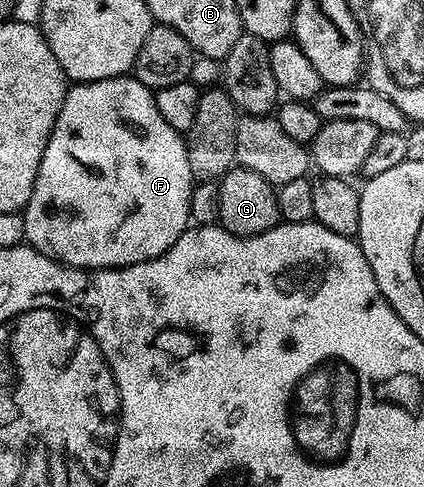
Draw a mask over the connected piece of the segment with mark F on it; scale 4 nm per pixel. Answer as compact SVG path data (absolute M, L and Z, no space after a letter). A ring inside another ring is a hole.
M128 74L117 75L113 79L104 79L94 83L79 83L70 86L65 92L63 109L59 109L59 117L55 121L55 129L51 129L51 137L47 141L47 149L43 149L43 161L39 161L39 173L35 177L35 189L31 189L31 197L24 209L25 238L28 246L34 247L48 259L63 263L67 267L82 269L100 269L102 267L126 267L142 263L148 259L159 257L179 241L179 237L190 226L189 206L195 180L191 173L187 149L182 132L171 129L167 121L163 121L163 113L157 108L156 94L150 88L130 77Z

